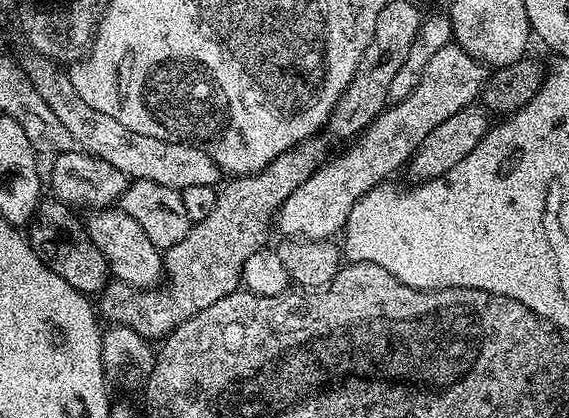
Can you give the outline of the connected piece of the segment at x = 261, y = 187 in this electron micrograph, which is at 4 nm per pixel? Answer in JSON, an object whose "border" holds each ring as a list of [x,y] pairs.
{"border":[[[312,136],[306,142],[301,142],[298,146],[292,146],[281,156],[274,158],[258,174],[232,177],[230,179],[231,183],[224,190],[220,189],[218,191],[219,199],[213,208],[213,212],[209,212],[209,216],[205,216],[205,220],[194,223],[185,236],[185,240],[173,244],[173,248],[169,248],[165,252],[165,274],[169,282],[171,278],[171,290],[163,290],[164,288],[138,290],[135,286],[130,286],[125,282],[111,280],[98,295],[98,313],[106,321],[108,318],[108,323],[116,326],[128,326],[129,329],[133,329],[145,339],[162,340],[171,331],[176,330],[182,322],[197,316],[197,312],[209,308],[209,304],[217,304],[217,300],[221,300],[233,291],[240,289],[245,262],[253,253],[264,248],[267,242],[267,229],[270,226],[272,229],[273,219],[278,215],[279,209],[283,207],[283,201],[297,187],[305,184],[305,180],[309,180],[309,176],[315,173],[317,167],[324,161],[325,156],[323,156],[323,142],[321,139],[322,137]]]}

